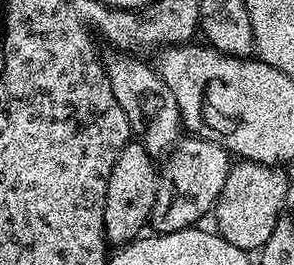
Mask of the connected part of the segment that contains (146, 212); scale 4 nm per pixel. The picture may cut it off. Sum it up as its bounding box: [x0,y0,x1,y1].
[103,141,159,244]

